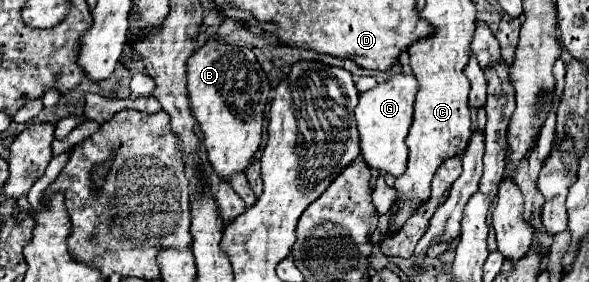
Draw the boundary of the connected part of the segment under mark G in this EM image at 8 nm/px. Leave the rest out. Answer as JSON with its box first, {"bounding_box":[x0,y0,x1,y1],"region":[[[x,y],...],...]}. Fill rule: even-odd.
{"bounding_box":[355,73,419,177],"region":[[[397,73],[389,81],[375,85],[373,89],[359,95],[359,105],[355,107],[355,119],[361,133],[361,153],[369,167],[381,169],[393,177],[399,177],[407,169],[409,149],[405,139],[413,121],[413,103],[419,91],[419,83],[413,75]]]}

